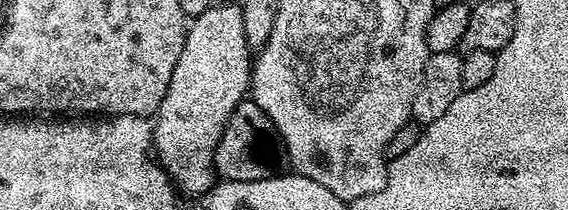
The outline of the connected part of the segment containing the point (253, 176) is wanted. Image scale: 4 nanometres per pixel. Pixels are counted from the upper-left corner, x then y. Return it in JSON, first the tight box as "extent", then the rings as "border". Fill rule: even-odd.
{"extent":[213,98,289,182],"border":[[[252,98],[242,100],[225,123],[221,141],[216,150],[213,167],[221,180],[235,182],[255,182],[256,180],[272,180],[282,175],[289,164],[289,154],[285,151],[285,143],[275,130],[271,118]]]}

